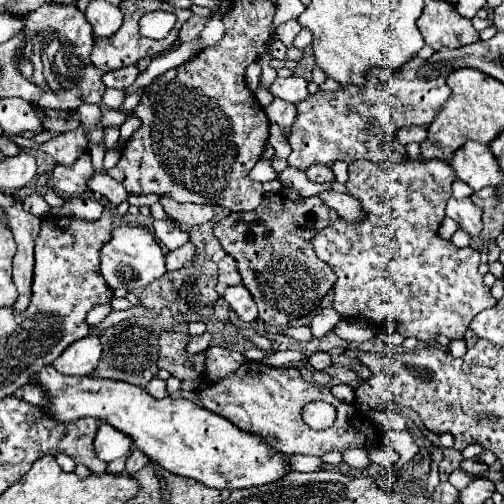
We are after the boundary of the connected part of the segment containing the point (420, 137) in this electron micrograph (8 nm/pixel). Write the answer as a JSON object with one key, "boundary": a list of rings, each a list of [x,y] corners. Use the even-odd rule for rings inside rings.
{"boundary":[[[410,125],[410,127],[402,127],[400,131],[396,131],[396,139],[400,141],[400,145],[408,145],[412,141],[422,143],[426,139],[426,127],[422,125]]]}

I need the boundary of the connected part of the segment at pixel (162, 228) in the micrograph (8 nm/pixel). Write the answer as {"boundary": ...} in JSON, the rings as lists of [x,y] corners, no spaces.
{"boundary":[[[154,221],[154,233],[166,251],[176,249],[188,241],[188,233],[174,227],[172,221]]]}

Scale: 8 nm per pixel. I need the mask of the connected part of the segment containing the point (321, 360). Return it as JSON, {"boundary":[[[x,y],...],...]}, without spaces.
{"boundary":[[[314,353],[314,355],[308,359],[308,363],[310,363],[314,369],[318,369],[318,371],[324,371],[324,369],[328,369],[328,367],[332,365],[328,353]]]}

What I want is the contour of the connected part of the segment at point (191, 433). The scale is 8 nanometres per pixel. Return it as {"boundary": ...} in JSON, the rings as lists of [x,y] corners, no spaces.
{"boundary":[[[52,365],[44,367],[36,379],[48,393],[50,415],[58,421],[76,421],[80,417],[96,417],[110,423],[134,439],[140,449],[154,463],[166,471],[190,477],[214,489],[248,489],[268,485],[290,473],[288,457],[276,453],[272,445],[264,445],[260,437],[240,433],[228,419],[214,415],[186,399],[154,399],[144,389],[124,381],[96,379],[96,377],[70,377],[58,373]]]}

